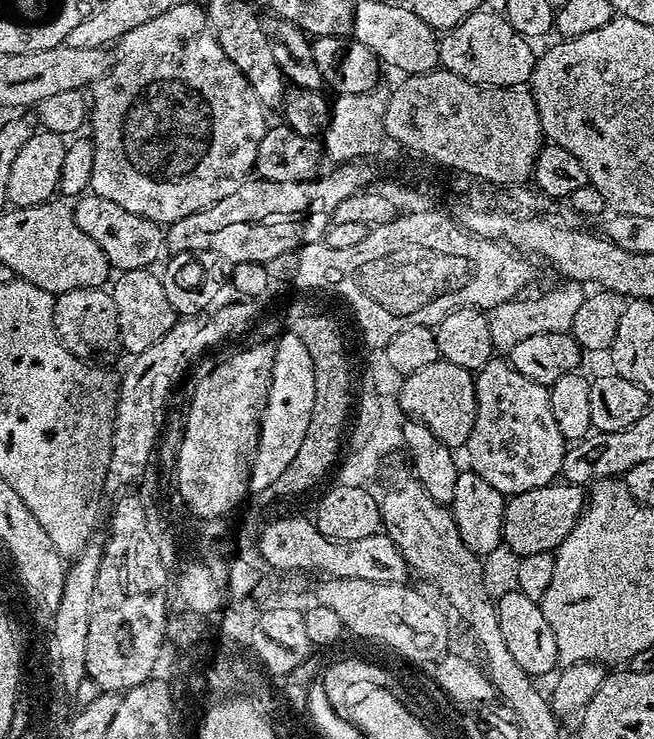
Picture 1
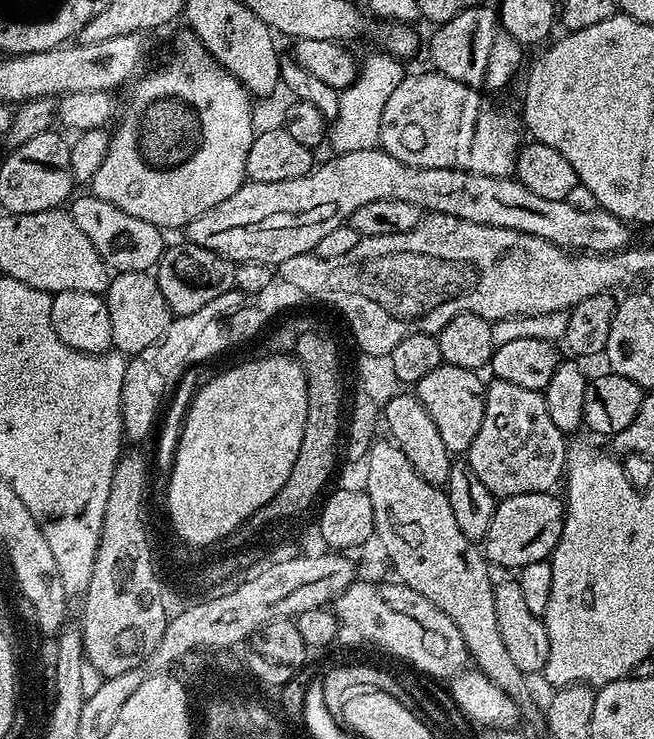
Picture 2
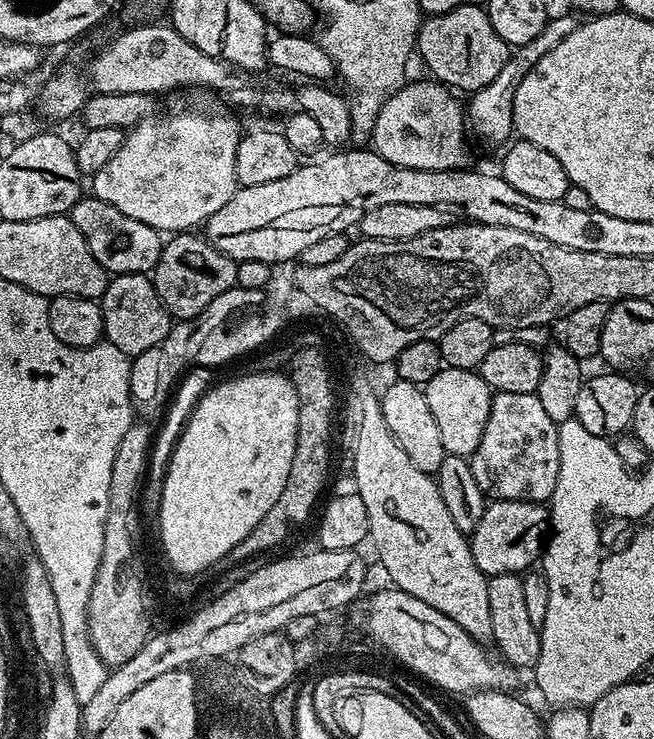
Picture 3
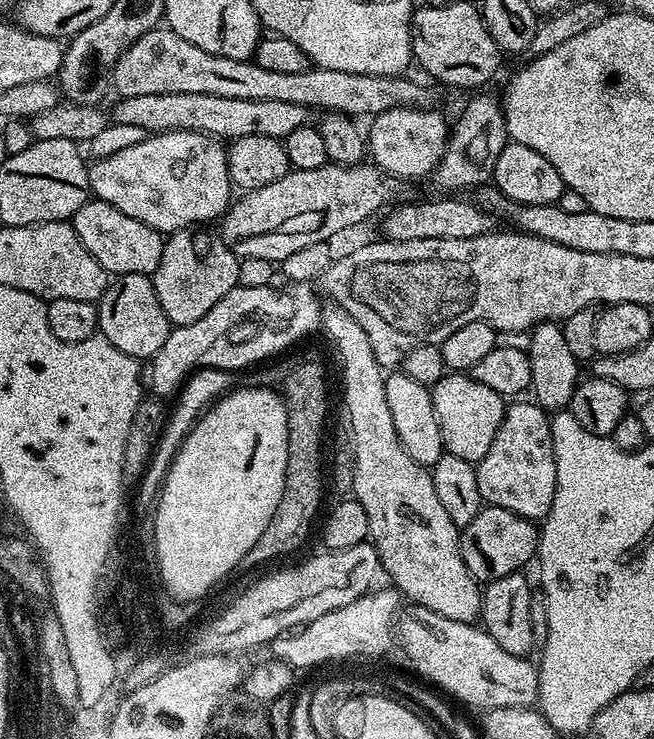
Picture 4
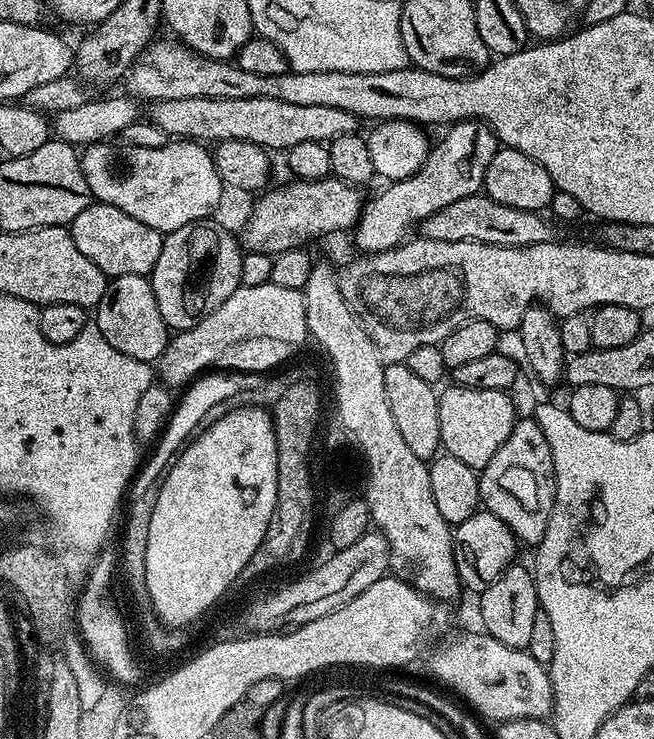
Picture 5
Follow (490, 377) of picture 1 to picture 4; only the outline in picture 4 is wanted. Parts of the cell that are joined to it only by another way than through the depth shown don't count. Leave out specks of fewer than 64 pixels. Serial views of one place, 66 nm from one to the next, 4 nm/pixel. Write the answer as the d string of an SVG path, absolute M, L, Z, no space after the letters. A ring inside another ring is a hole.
M528 398L509 403L504 409L502 426L486 450L486 458L475 465L481 501L493 508L505 508L533 522L543 521L554 502L556 463L552 445L549 413Z

